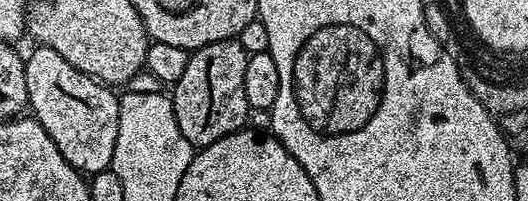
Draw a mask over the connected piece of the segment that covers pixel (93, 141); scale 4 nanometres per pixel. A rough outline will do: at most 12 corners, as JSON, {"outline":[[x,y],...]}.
{"outline":[[32,46],[30,114],[84,176],[108,170],[119,95]]}

